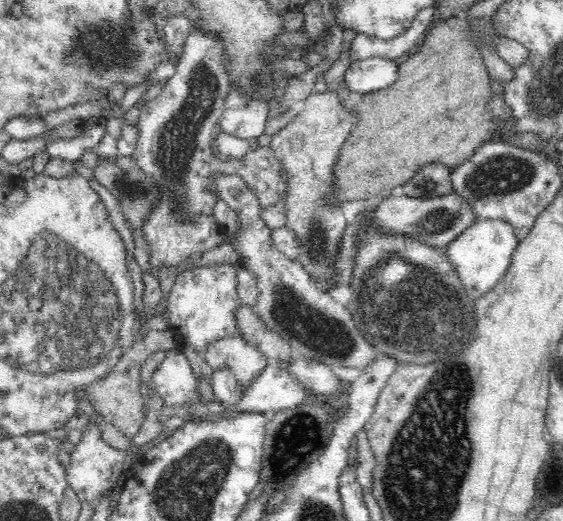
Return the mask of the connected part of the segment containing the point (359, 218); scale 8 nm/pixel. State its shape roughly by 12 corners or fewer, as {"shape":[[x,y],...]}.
{"shape":[[457,194],[347,201],[333,286],[349,286],[373,223],[444,248],[475,222]]}

